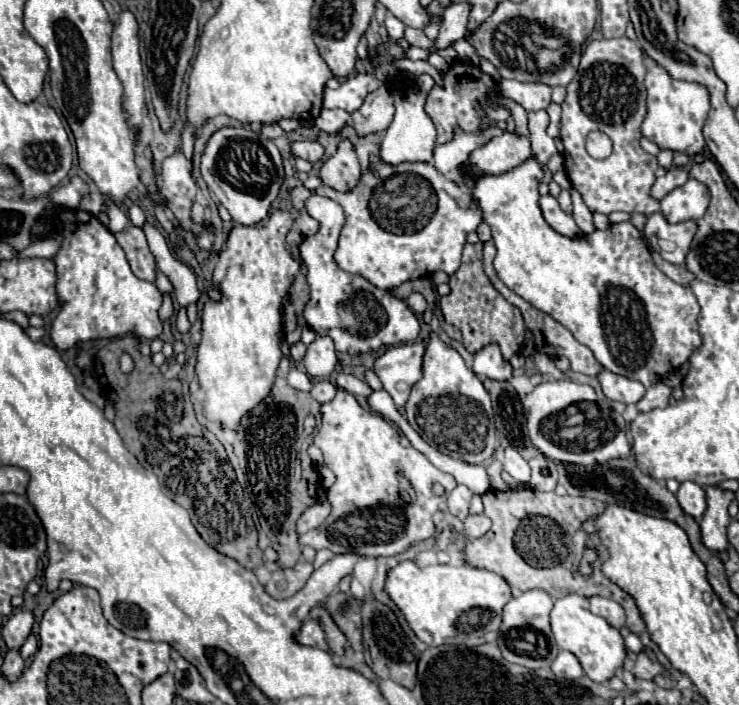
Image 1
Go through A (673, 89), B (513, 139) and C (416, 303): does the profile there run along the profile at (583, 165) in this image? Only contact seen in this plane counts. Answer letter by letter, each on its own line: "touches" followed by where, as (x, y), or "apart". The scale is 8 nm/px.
A: touches (646, 93)
B: apart
C: apart

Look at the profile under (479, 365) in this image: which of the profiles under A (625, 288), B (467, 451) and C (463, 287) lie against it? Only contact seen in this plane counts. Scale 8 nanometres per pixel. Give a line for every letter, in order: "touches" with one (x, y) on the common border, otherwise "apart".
A: apart
B: touches (474, 373)
C: touches (499, 349)

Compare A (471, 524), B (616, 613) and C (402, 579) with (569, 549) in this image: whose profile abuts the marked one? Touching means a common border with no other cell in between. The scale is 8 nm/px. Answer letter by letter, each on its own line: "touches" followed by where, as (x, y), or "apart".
A: touches (487, 530)
B: touches (615, 601)
C: touches (498, 574)

